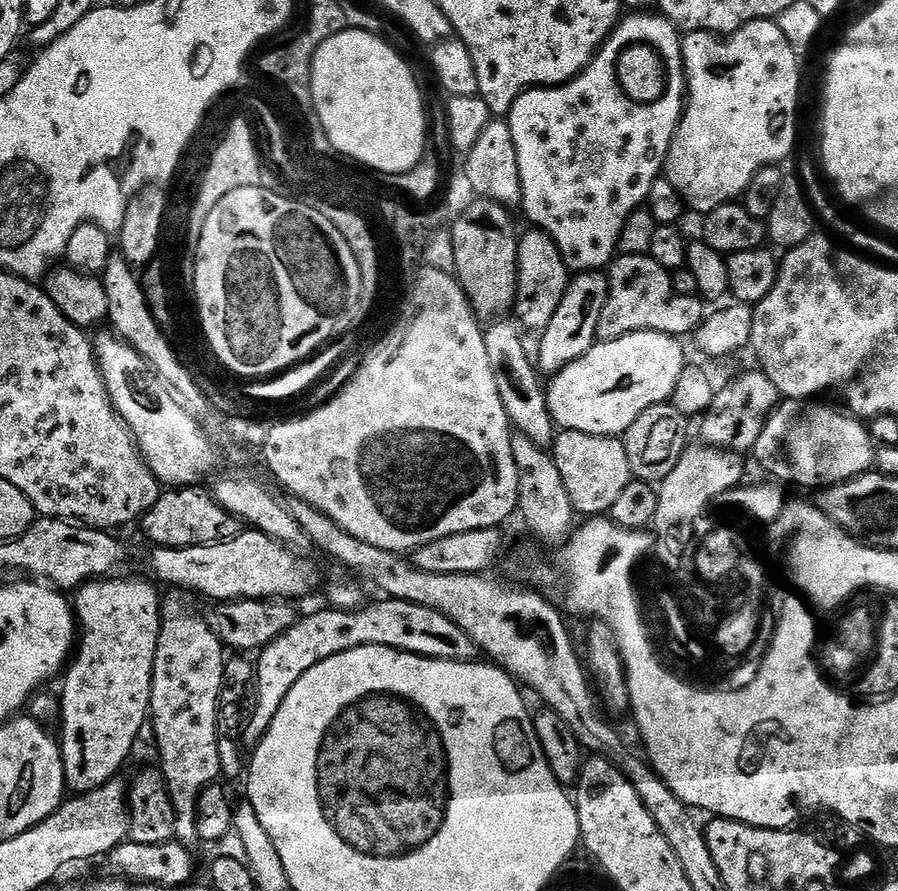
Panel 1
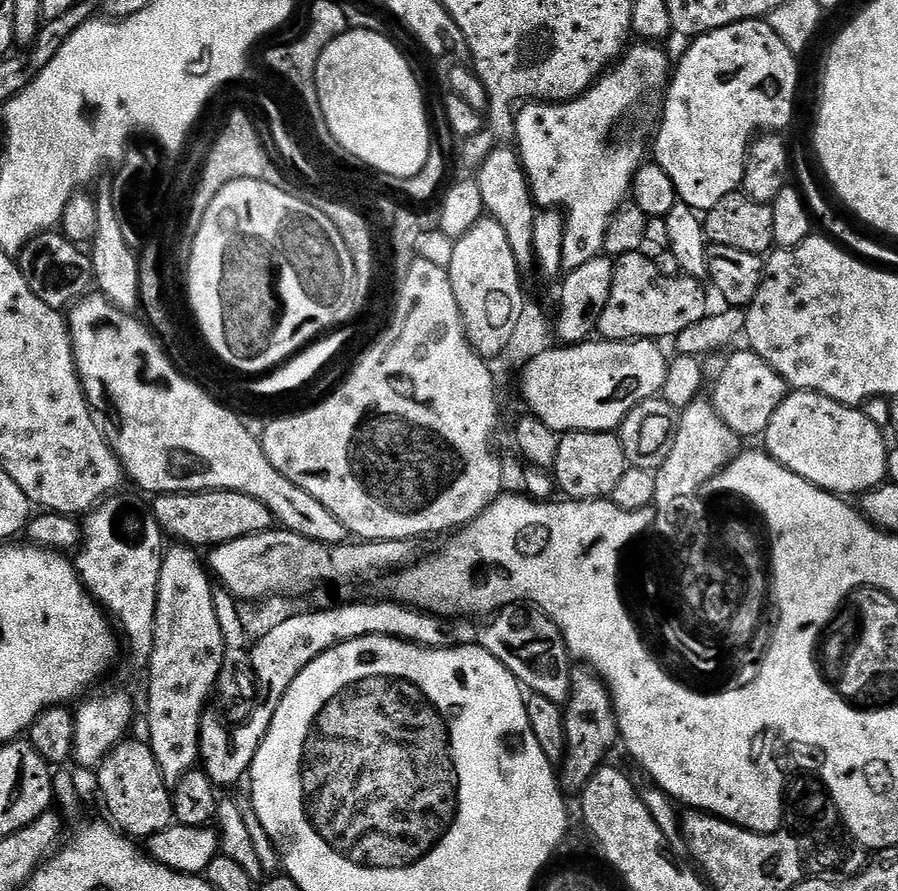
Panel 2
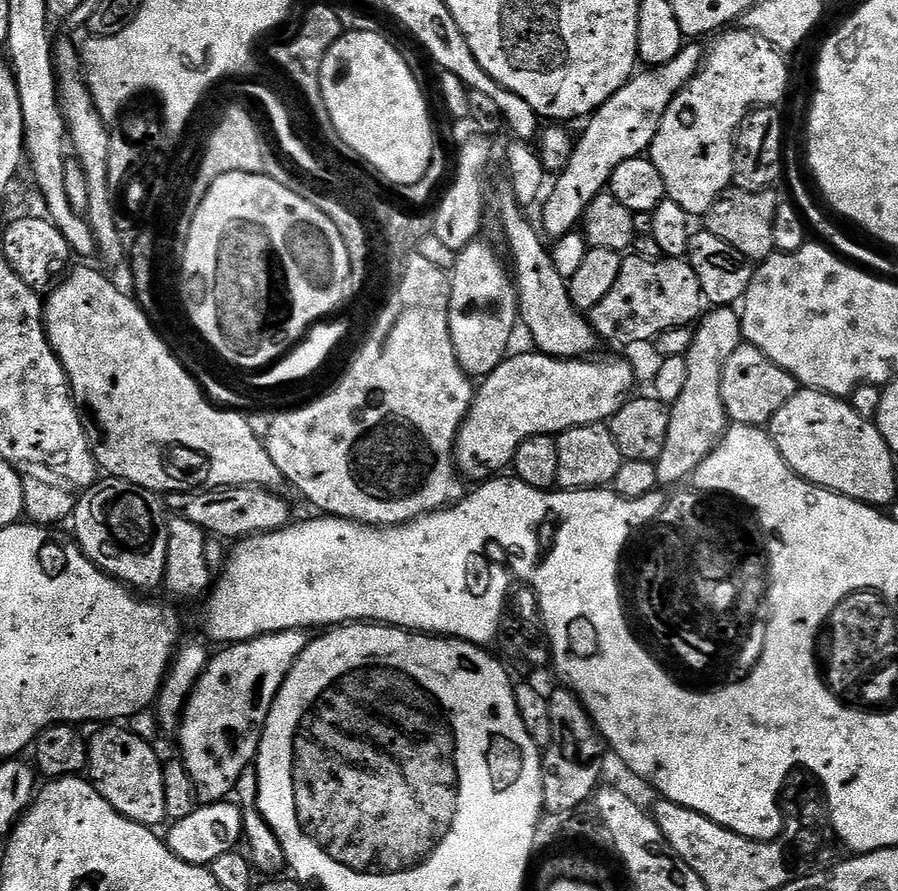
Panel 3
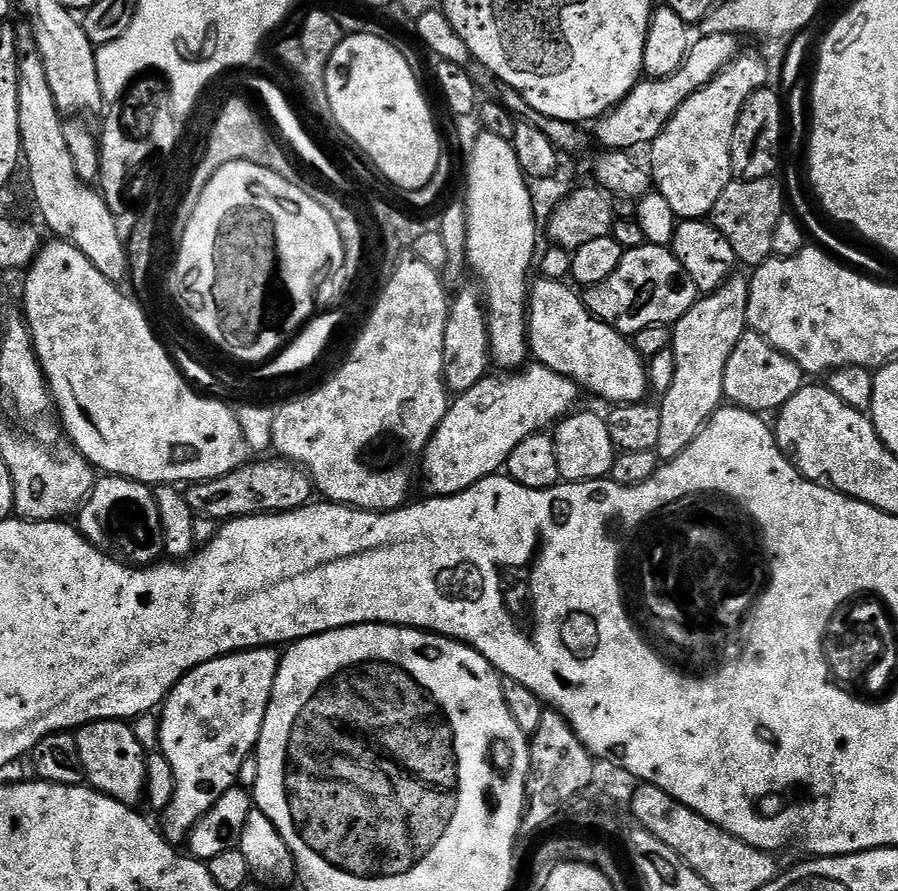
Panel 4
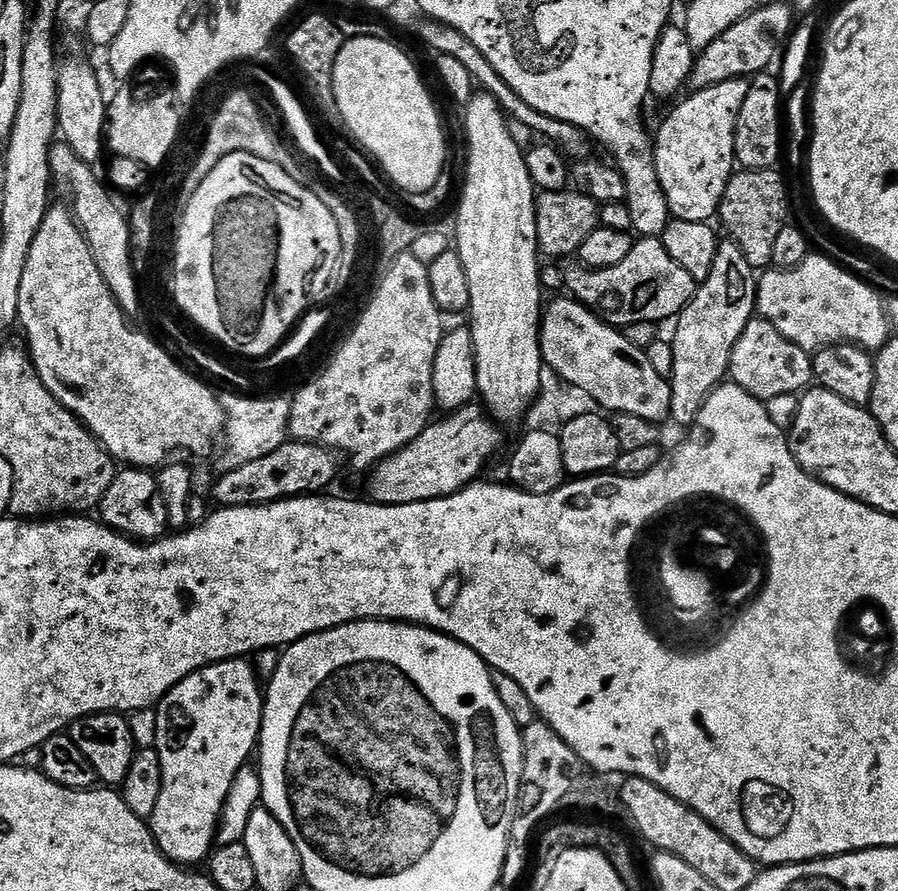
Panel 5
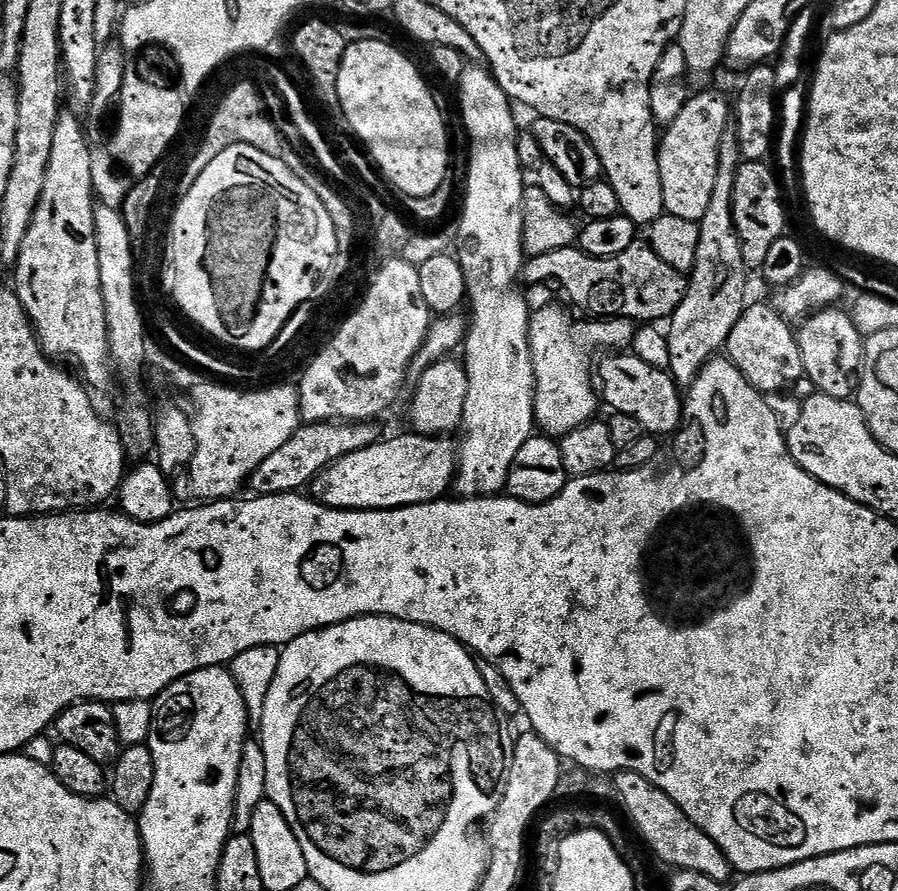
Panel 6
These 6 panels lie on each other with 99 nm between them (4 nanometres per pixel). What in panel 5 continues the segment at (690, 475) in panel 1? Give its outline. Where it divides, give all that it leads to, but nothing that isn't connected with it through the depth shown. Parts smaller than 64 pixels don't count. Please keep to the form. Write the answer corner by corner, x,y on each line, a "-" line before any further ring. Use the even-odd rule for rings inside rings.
720,242
716,245
714,266
710,266
710,274
705,280
699,281
692,301
680,311
675,321
676,333
670,336
670,343
674,350
674,370
670,377
672,389
670,390
671,423
691,426
698,418
698,410
706,402
709,394
719,384
725,383
730,366
730,354
734,350
734,342
738,342
742,330
746,330
746,322
754,318
756,312
756,281
757,269
746,262
746,254
738,250
738,246
731,242

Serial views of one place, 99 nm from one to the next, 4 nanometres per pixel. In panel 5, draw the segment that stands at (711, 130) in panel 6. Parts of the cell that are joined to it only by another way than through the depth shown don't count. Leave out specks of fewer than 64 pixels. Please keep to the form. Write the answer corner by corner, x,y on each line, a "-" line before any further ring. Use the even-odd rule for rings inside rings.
741,78
693,91
693,96
685,95
679,101
681,104
654,132
658,182
666,194
669,213
675,219
708,222
719,213
722,194
726,194
726,186
736,164
736,123
742,102
746,102
747,89
748,80

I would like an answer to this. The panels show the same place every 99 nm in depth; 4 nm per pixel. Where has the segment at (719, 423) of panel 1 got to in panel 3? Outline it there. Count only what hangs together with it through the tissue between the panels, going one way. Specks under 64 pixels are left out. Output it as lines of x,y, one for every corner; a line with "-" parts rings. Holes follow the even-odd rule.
741,342
738,350
730,354
726,362
726,370
722,370
722,402
728,411
728,418
732,424
754,424
767,426
772,421
774,414
794,398
798,385
794,377
778,362
770,362
758,346

